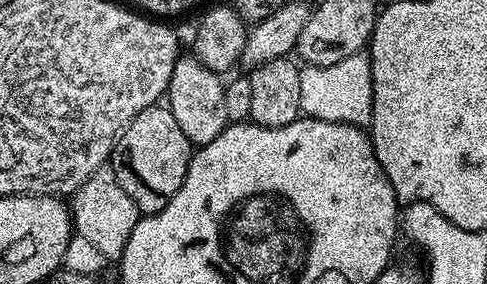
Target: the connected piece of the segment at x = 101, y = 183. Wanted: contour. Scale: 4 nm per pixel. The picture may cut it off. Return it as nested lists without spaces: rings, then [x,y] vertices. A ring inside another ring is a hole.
[[[108,162],[101,164],[79,186],[71,199],[70,209],[72,226],[78,236],[91,242],[92,246],[108,260],[121,259],[124,246],[131,236],[131,230],[140,219],[140,213],[132,198],[124,193],[123,188],[116,181],[115,171]]]

